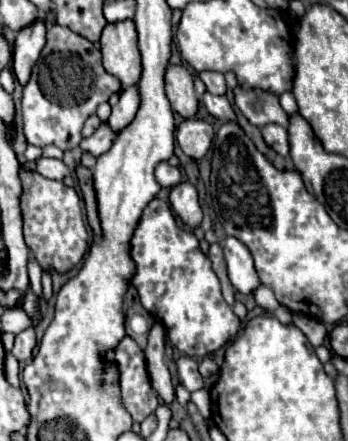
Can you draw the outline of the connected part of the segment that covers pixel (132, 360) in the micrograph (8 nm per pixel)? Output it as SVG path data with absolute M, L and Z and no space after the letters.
M126 336L110 356L120 366L122 402L134 422L142 422L158 408L158 396L150 386L144 352L132 338Z

